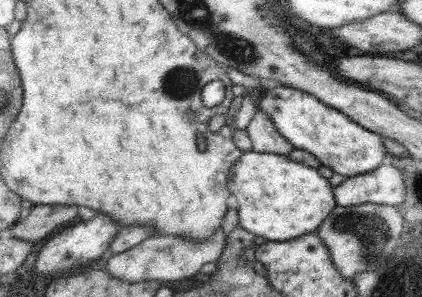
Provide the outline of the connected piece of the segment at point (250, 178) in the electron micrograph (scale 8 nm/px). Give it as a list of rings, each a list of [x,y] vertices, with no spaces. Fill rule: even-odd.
[[[245,151],[239,158],[228,187],[238,202],[241,225],[266,241],[285,242],[316,233],[333,213],[338,199],[329,179],[317,169],[297,163],[289,155]]]

